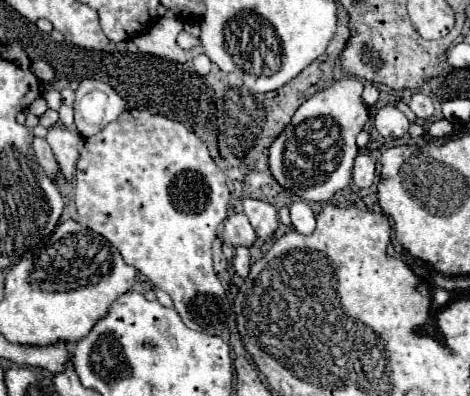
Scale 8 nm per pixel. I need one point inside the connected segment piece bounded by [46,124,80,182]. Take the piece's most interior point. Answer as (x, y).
(64, 143)

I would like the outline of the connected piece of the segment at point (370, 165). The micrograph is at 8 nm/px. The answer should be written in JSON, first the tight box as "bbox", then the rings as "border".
{"bbox":[352,152,376,188],"border":[[[360,152],[356,156],[356,162],[354,162],[354,170],[352,170],[352,178],[354,178],[354,184],[358,188],[370,188],[374,184],[374,178],[376,178],[376,172],[374,172],[376,164],[372,160],[370,154],[366,152]]]}

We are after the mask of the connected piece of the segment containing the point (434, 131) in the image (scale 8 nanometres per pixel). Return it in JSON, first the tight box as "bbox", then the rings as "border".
{"bbox":[428,120,452,136],"border":[[[430,120],[428,122],[428,134],[430,136],[448,136],[452,134],[452,124],[448,120]]]}

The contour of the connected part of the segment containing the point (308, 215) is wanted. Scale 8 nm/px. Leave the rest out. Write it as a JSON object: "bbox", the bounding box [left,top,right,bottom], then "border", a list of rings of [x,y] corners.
{"bbox":[290,202,316,236],"border":[[[294,202],[290,206],[290,220],[292,220],[294,230],[304,236],[312,234],[316,228],[316,216],[306,202]]]}

